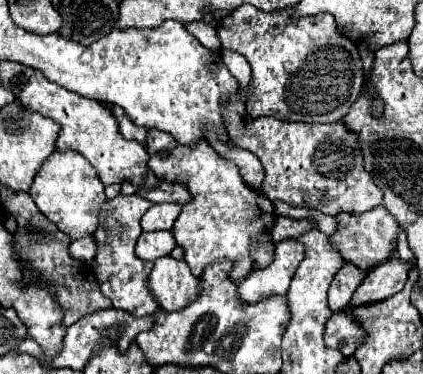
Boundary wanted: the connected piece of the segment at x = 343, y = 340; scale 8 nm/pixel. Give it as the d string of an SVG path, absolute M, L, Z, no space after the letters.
M337 312L329 318L325 328L325 344L343 352L343 356L351 356L357 350L357 342L365 338L365 330L353 322L345 312Z

